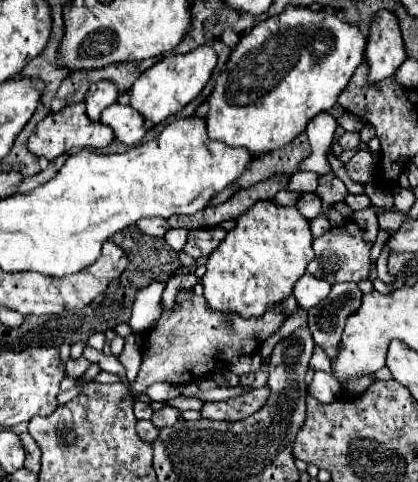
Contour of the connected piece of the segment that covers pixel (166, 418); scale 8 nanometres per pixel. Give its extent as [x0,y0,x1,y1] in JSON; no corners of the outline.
[151,407,181,427]

